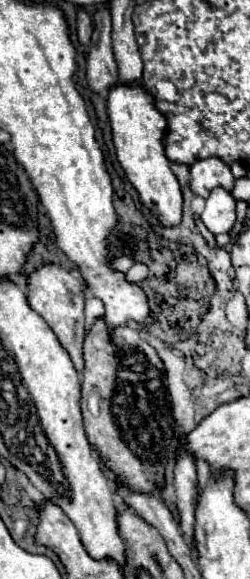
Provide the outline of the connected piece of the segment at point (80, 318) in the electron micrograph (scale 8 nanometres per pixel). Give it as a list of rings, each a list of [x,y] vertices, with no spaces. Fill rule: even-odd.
[[[54,263],[38,267],[28,277],[28,303],[38,315],[42,315],[42,319],[56,333],[58,341],[68,351],[74,367],[78,371],[82,371],[82,367],[84,367],[82,341],[86,335],[86,329],[84,329],[84,291],[82,291],[82,283],[76,277],[76,273],[70,273]]]

